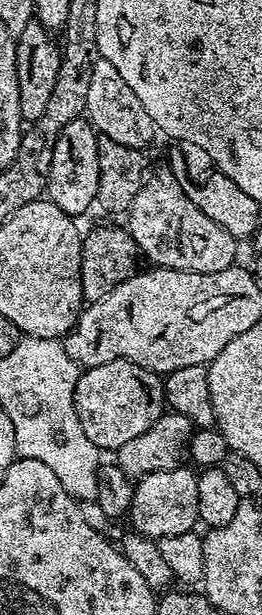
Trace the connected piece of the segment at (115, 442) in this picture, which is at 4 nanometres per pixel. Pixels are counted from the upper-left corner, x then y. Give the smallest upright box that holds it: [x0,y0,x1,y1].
[75,361,166,451]

